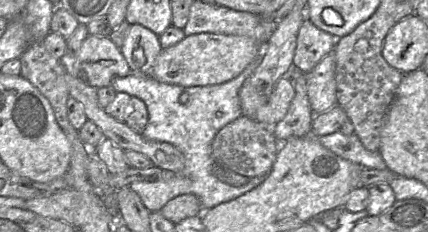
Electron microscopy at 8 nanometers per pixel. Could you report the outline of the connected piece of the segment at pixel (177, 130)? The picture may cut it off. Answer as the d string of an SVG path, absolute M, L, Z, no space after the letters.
M258 59L234 79L222 84L184 87L156 80L150 74L133 74L116 78L111 86L116 92L125 92L141 99L147 106L149 120L143 136L149 140L167 142L177 147L185 156L184 169L175 173L169 181L133 182L129 187L141 198L150 212L159 212L171 200L186 194L197 196L202 214L222 203L230 202L260 186L265 177L251 178L242 186L232 186L213 174L215 160L212 157L212 142L216 134L227 124L243 116L239 91L245 80L260 63Z

